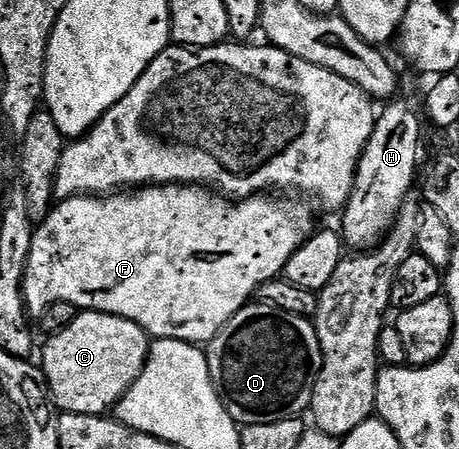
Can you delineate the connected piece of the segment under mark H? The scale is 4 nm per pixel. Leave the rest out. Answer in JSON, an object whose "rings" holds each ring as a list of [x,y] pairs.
{"rings":[[[392,100],[382,106],[375,118],[375,130],[355,172],[353,191],[341,210],[343,244],[351,251],[366,251],[383,242],[395,226],[403,204],[412,196],[415,172],[419,169],[419,144],[423,125],[419,113],[407,101]]]}

